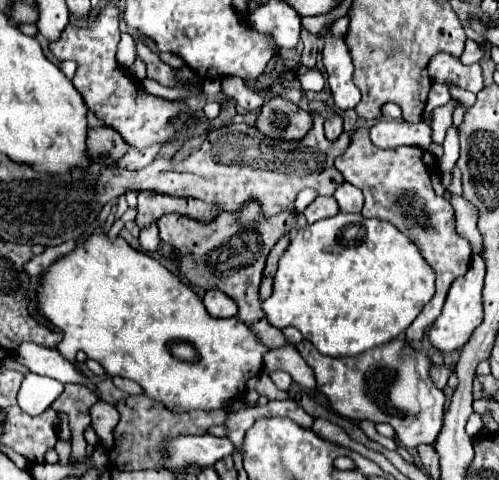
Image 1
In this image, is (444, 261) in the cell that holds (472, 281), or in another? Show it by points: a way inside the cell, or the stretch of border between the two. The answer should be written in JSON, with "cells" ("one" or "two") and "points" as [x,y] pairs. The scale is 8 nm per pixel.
{"cells":"two","points":[[425,335],[427,328],[430,328],[431,324],[440,316],[451,284],[459,276],[466,274],[473,254]]}

